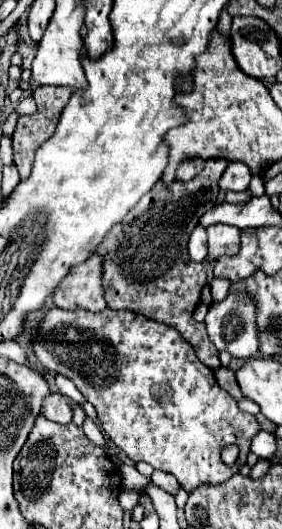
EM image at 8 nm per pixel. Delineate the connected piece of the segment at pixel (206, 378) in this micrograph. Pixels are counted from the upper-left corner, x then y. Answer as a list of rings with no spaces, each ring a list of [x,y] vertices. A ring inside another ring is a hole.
[[[109,307],[101,313],[85,309],[51,309],[39,323],[31,349],[43,367],[61,373],[75,383],[85,399],[97,409],[101,429],[123,453],[127,453],[127,457],[135,463],[145,461],[153,469],[175,475],[185,491],[193,491],[201,483],[223,483],[237,473],[247,461],[251,439],[261,429],[257,419],[239,411],[237,401],[217,385],[213,369],[197,359],[193,347],[181,337],[181,333],[145,315],[113,311]],[[227,445],[239,447],[239,457],[233,467],[221,461],[221,451]]]

